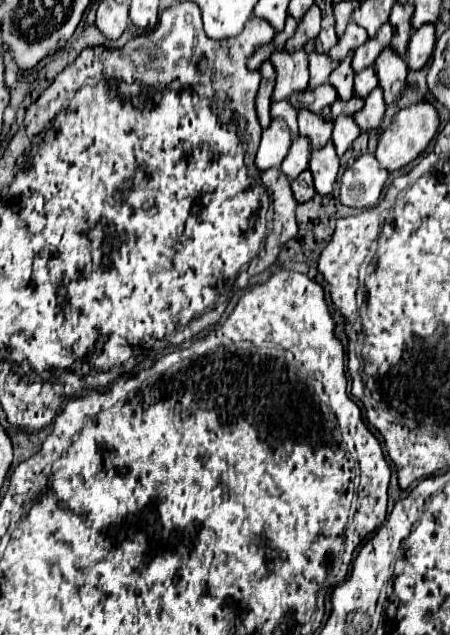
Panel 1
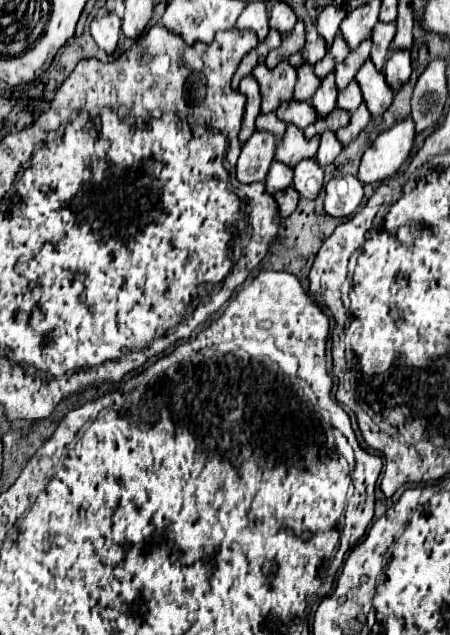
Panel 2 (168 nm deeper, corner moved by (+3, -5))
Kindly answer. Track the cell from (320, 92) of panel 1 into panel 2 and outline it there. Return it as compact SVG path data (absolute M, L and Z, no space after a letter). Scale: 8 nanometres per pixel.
M294 101L282 103L277 109L276 115L278 115L280 121L292 123L298 129L306 129L308 125L312 125L318 119L314 115L314 109L310 109L308 101L302 101L302 103L294 103Z

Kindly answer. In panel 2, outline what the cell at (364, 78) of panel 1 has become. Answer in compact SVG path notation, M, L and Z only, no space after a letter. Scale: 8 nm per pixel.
M352 81L344 91L338 93L338 101L336 107L344 109L344 111L354 111L354 107L358 107L362 103L362 93L358 91L358 85Z

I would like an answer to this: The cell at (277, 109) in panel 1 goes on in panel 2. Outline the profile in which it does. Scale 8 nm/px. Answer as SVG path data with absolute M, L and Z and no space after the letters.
M260 113L256 117L256 131L270 131L276 135L276 139L282 137L282 131L286 131L286 125L284 123L278 123L278 119L274 119L274 113Z

